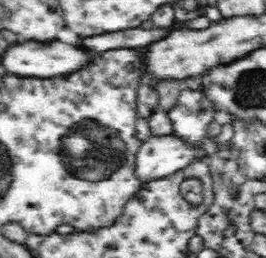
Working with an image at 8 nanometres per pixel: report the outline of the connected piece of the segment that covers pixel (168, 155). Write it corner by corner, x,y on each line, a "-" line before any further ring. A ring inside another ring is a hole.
150,136
134,156
134,177
142,183
164,178
192,159
204,159
204,154
202,147
191,148
175,136

